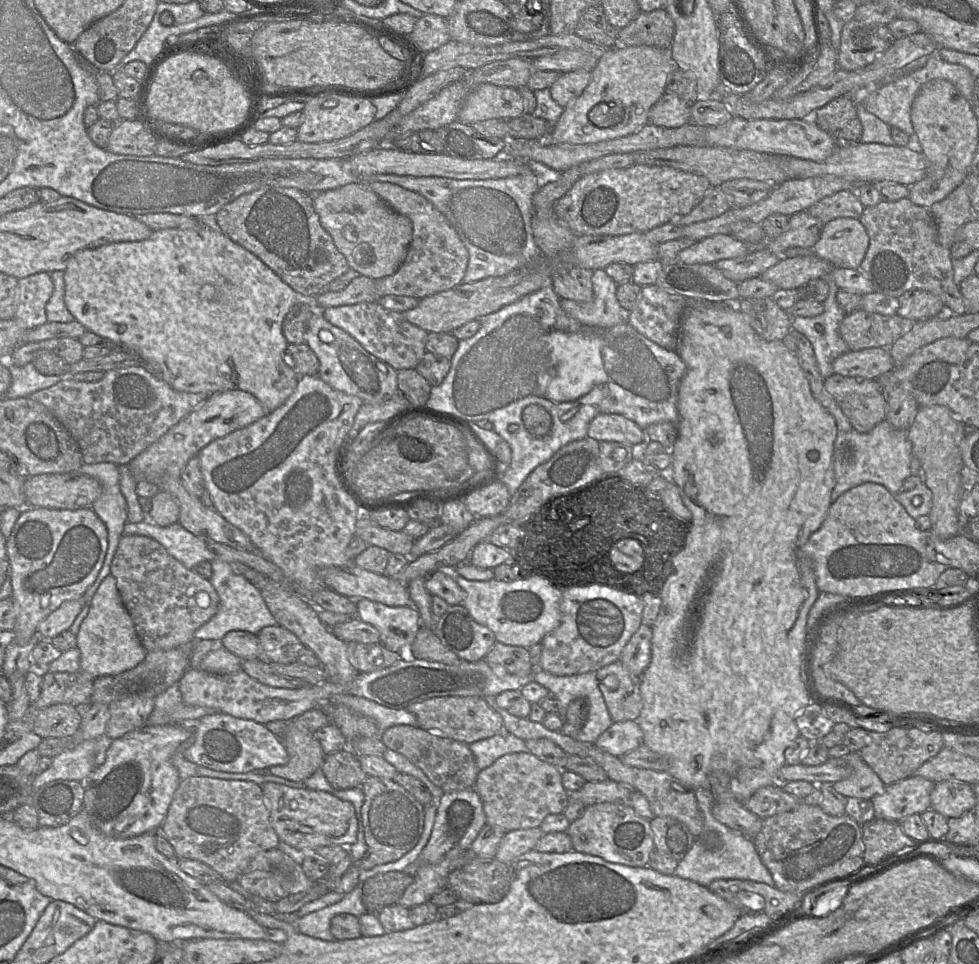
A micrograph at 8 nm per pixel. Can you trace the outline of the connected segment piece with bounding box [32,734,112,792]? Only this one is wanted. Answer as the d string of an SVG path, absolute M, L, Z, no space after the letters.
M102 735L97 740L83 741L53 758L51 766L32 780L33 792L55 780L75 780L84 783L90 774L106 760L112 740Z

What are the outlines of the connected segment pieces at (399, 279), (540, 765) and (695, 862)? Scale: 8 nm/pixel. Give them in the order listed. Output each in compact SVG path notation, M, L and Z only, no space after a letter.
M369 182L369 186L394 211L408 217L413 226L412 240L404 262L394 274L380 279L374 279L378 298L386 295L403 295L422 299L461 284L467 269L468 250L446 217L425 197L397 184Z
M530 752L510 753L510 754L505 754L499 757L490 766L480 770L476 779L475 787L474 787L476 791L478 792L478 794L480 795L482 803L483 803L484 812L486 815L486 824L501 828L507 833L512 830L540 827L542 821L544 820L546 816L550 814L562 814L565 808L568 806L568 796L569 796L569 792L564 788L562 784L562 772L563 770L560 770L556 768L555 766L540 760L538 757L531 754Z
M704 788L693 789L699 810L702 813L704 825L707 830L717 834L719 846L715 849L707 849L699 840L694 840L690 851L678 862L675 875L696 882L708 887L711 882L717 879L739 879L750 880L774 886L774 880L767 867L762 863L759 854L753 843L741 834L741 832L731 829L717 821L712 815L714 797L709 790Z

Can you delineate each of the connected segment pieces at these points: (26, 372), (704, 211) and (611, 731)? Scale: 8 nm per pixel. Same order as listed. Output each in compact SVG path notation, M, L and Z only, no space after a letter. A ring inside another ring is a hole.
M32 363L24 366L12 364L8 369L11 374L11 384L5 395L7 398L29 397L36 391L51 387L64 377L60 375L44 375Z
M711 187L693 210L683 216L674 216L669 223L686 226L716 218L731 208L727 196L720 187Z
M635 720L614 722L594 744L599 749L621 758L643 744L643 732Z

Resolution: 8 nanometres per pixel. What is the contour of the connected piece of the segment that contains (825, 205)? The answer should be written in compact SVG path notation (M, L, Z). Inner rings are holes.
M841 190L816 202L807 211L825 224L836 218L860 219L864 208L853 190Z

